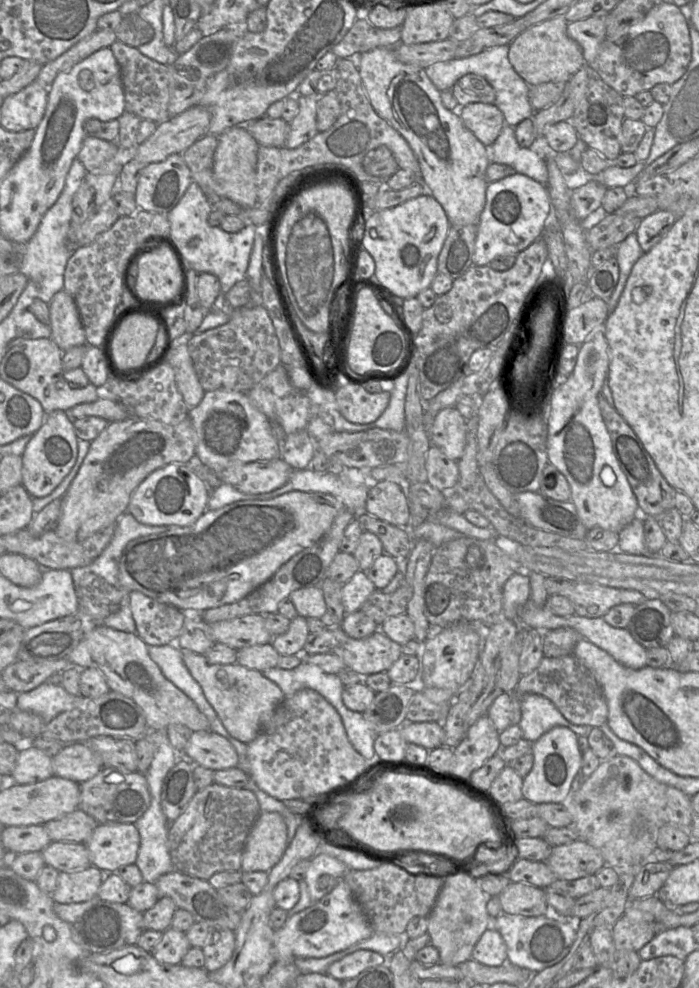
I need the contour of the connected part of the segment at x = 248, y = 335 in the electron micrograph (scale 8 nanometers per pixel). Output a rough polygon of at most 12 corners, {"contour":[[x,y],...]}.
{"contour":[[262,305],[186,345],[205,392],[248,392],[280,364]]}

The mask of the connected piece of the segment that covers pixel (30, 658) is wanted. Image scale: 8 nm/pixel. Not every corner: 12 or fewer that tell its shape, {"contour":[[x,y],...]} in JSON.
{"contour":[[93,573],[75,613],[25,630],[17,660],[67,659],[118,611],[123,590]]}

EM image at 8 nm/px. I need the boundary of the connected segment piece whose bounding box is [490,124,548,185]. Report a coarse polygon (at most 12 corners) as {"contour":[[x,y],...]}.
{"contour":[[504,125],[490,162],[546,185],[548,170],[536,149],[521,147]]}

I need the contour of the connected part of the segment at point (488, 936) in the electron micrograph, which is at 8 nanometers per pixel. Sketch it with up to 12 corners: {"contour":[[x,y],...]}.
{"contour":[[494,927],[481,935],[471,958],[488,966],[507,962],[507,946]]}

